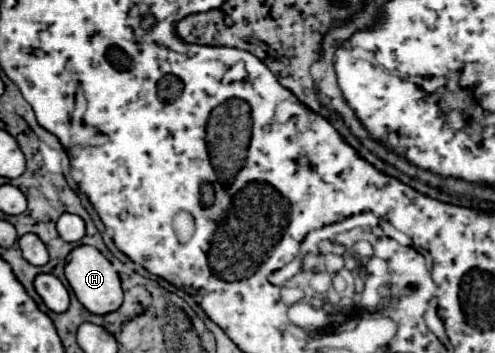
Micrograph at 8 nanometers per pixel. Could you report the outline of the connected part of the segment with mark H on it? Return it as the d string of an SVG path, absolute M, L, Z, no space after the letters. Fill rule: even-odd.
M77 246L69 252L67 264L65 264L65 278L69 286L73 288L77 300L93 314L109 314L115 312L123 302L123 290L119 276L111 262L93 246Z

